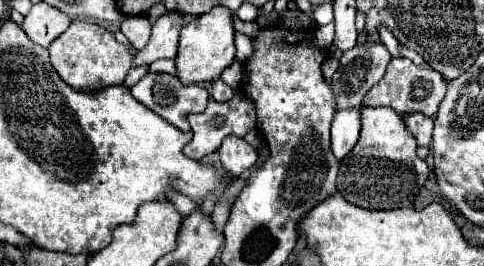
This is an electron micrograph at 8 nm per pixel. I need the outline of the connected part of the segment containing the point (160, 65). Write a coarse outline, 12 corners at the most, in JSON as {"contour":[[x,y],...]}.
{"contour":[[159,59],[149,65],[149,73],[175,75],[171,59]]}

